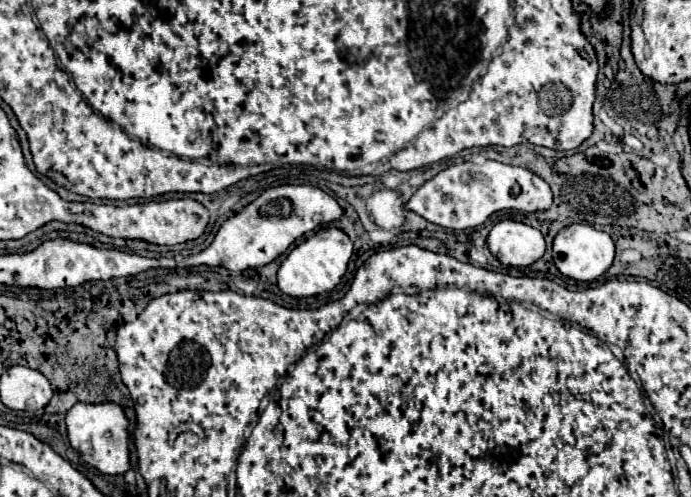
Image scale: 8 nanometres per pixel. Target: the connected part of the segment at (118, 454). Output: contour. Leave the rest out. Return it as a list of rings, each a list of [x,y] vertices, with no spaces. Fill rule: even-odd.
[[[75,403],[67,415],[67,433],[69,443],[79,455],[105,475],[123,475],[129,471],[129,419],[119,403]]]

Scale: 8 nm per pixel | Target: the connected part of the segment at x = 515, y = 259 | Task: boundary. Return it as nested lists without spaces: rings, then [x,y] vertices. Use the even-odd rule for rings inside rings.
[[[511,219],[499,221],[491,229],[487,247],[509,267],[529,267],[545,255],[545,239],[541,231]]]

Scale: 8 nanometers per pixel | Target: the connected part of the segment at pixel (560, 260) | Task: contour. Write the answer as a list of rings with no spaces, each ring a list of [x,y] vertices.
[[[571,225],[565,227],[557,233],[553,241],[553,263],[555,267],[565,275],[575,281],[595,281],[601,277],[613,263],[615,259],[615,245],[613,239],[603,233],[593,229],[591,225]]]

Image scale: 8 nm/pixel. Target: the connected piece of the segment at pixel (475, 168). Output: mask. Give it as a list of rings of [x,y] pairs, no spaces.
[[[483,161],[483,163],[461,163],[451,165],[433,179],[425,181],[417,193],[407,201],[407,209],[419,213],[427,221],[447,227],[447,229],[471,229],[495,211],[501,209],[513,209],[521,213],[535,213],[535,211],[547,211],[553,205],[553,193],[551,187],[535,173],[503,165],[499,161]]]

